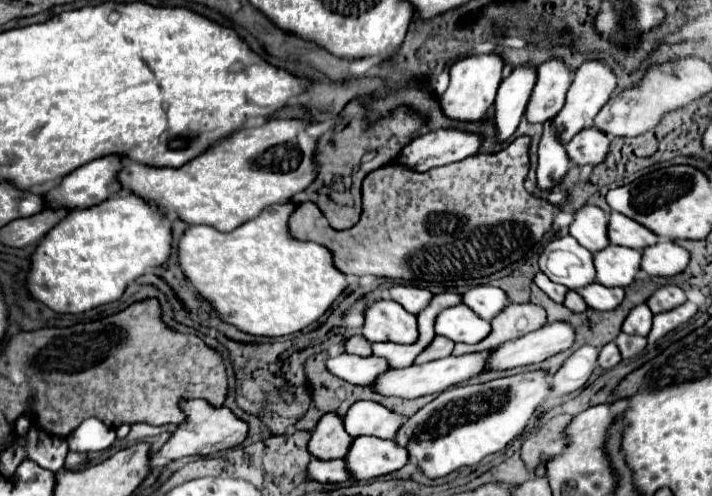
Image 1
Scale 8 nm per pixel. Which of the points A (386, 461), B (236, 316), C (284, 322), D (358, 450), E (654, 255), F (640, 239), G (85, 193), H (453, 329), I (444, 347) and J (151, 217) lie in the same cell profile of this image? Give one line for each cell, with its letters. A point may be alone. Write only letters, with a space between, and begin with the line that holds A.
A D
B C
E
F
G
H
I
J

